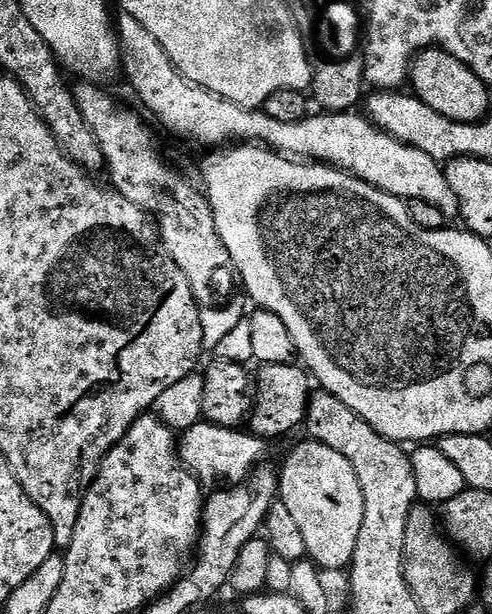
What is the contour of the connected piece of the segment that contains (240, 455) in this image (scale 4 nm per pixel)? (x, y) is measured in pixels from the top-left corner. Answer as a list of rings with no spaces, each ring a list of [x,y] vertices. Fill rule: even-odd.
[[[209,422],[192,426],[181,433],[178,440],[178,456],[182,460],[182,467],[187,468],[198,479],[199,484],[214,484],[210,486],[218,490],[237,488],[239,484],[244,484],[246,477],[267,459],[266,448],[267,441],[259,436]]]

